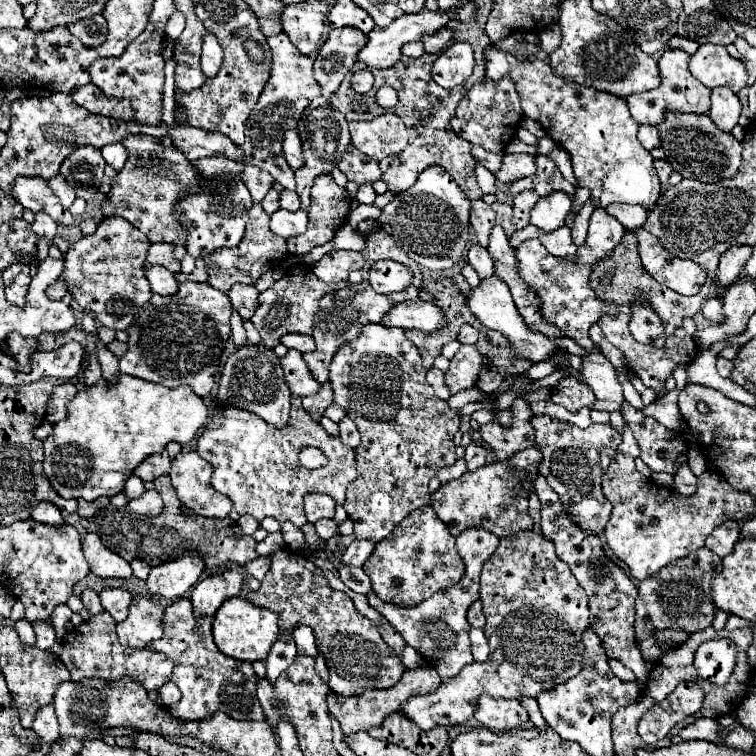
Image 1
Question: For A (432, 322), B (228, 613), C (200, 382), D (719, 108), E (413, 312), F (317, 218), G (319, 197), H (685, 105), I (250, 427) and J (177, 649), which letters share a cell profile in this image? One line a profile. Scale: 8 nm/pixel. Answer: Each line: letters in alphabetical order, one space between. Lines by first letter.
A E
B
C
D
F G
H
I
J

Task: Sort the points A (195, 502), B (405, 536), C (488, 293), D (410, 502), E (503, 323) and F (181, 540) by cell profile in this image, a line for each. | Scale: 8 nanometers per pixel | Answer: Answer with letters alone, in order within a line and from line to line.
A
B
C E
D
F

